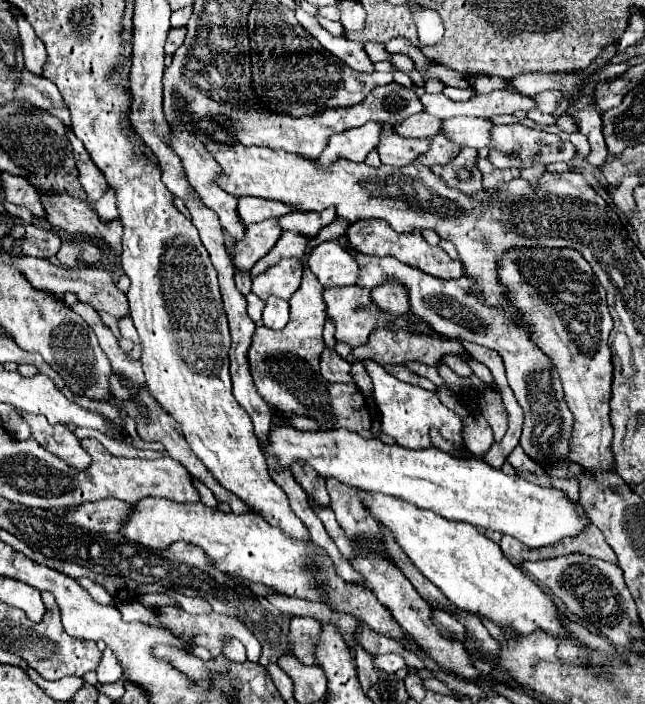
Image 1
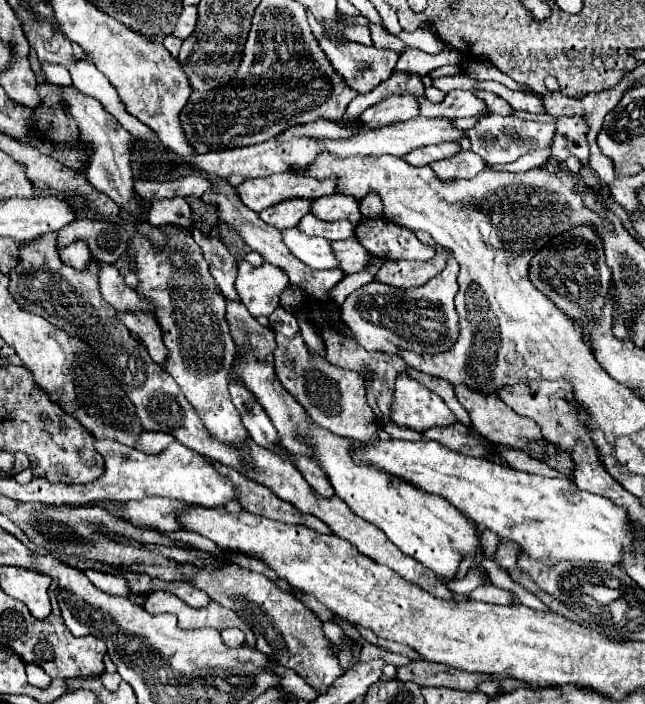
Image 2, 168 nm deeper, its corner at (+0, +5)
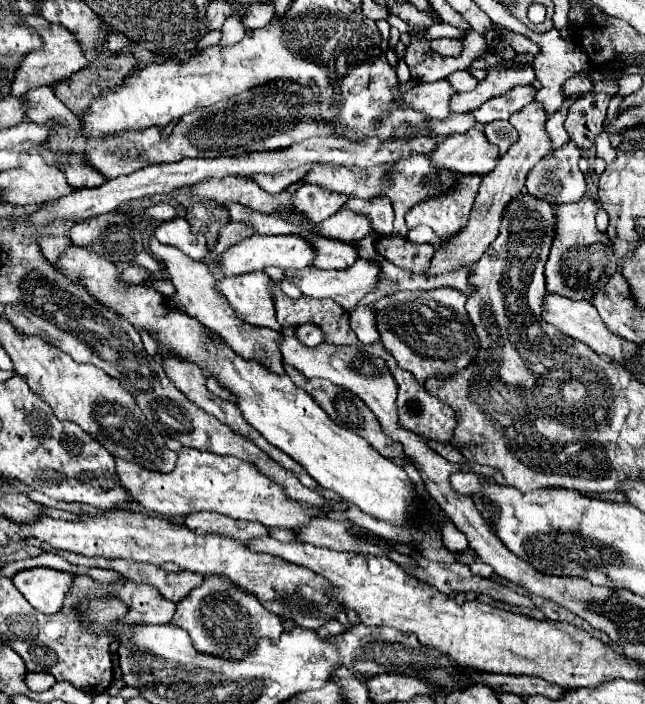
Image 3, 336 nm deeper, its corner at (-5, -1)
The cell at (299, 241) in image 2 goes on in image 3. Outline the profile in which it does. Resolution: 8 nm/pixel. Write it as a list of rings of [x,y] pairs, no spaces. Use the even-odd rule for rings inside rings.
[[[250,236],[244,238],[242,242],[238,242],[236,246],[228,248],[224,254],[218,256],[218,266],[220,266],[220,274],[222,276],[238,276],[238,274],[248,274],[248,272],[256,272],[262,270],[264,266],[278,266],[278,268],[306,268],[312,266],[312,258],[316,256],[314,246],[300,236]]]

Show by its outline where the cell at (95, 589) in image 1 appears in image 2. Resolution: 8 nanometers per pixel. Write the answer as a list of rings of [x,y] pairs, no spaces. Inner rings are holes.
[[[85,570],[85,576],[95,586],[99,586],[103,592],[111,592],[111,594],[119,594],[119,596],[127,596],[131,592],[127,580],[119,574],[107,574],[101,570]]]

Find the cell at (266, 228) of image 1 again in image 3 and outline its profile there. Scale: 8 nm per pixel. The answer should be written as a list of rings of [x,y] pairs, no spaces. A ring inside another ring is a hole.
[[[300,186],[292,196],[292,210],[298,216],[308,218],[312,224],[318,224],[324,218],[336,214],[346,200],[348,196],[328,192],[320,186]]]

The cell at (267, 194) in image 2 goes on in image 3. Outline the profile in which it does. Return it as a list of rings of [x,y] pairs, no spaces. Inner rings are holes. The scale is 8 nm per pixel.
[[[412,156],[404,158],[394,166],[376,166],[372,170],[362,170],[362,168],[328,168],[328,166],[314,166],[302,180],[302,184],[316,184],[328,192],[338,192],[346,194],[350,198],[378,198],[378,196],[388,196],[394,206],[394,232],[396,236],[406,236],[408,228],[404,222],[406,210],[416,206],[418,202],[446,192],[454,182],[456,174],[444,168],[436,168],[430,164],[428,156]]]

